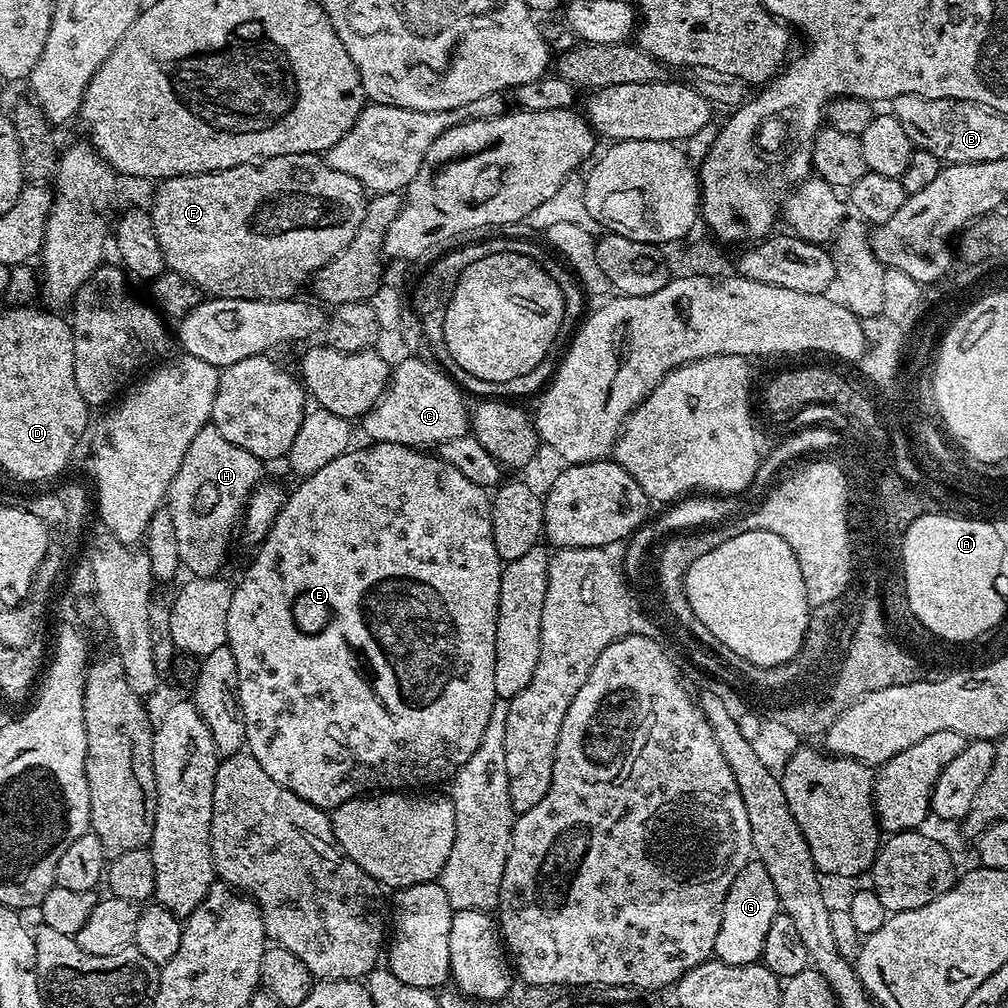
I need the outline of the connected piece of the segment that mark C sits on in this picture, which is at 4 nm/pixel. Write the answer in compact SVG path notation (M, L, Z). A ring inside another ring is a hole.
M408 354L391 369L384 397L362 417L364 432L369 441L377 444L411 444L418 449L469 435L470 404L464 401L463 395L461 385L444 368L431 359L419 360L416 354Z

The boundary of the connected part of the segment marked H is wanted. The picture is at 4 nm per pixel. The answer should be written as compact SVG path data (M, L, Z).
M212 423L195 435L185 458L169 486L166 506L174 518L180 563L196 578L212 578L228 556L232 531L237 531L242 513L256 485L261 483L262 461L257 456L226 442Z

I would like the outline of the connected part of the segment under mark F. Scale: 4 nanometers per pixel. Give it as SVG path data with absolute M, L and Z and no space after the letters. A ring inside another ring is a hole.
M303 152L302 154L282 154L274 158L266 158L265 160L257 160L254 164L243 164L242 166L234 166L226 170L218 170L217 172L196 172L193 176L172 176L168 180L159 181L155 185L156 197L150 203L150 211L152 213L152 221L154 222L154 234L158 234L158 246L162 246L162 254L164 262L169 272L177 272L182 274L190 282L194 282L200 287L201 293L207 294L212 298L234 298L235 300L286 300L297 295L296 292L300 287L307 285L312 279L312 275L322 266L326 266L326 262L330 262L341 252L350 242L350 238L354 238L354 234L358 230L358 226L364 217L364 211L368 209L369 197L366 190L358 182L358 178L350 178L350 174L342 174L342 170L334 170L328 165L327 159L323 155L314 152Z

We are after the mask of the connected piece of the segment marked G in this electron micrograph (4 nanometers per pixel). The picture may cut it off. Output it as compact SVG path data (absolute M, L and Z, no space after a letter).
M755 858L748 861L738 878L730 882L726 902L722 906L722 926L718 926L718 938L714 938L715 959L730 966L755 964L763 957L766 934L770 931L770 922L781 915L778 894L774 891L774 882L762 862Z

